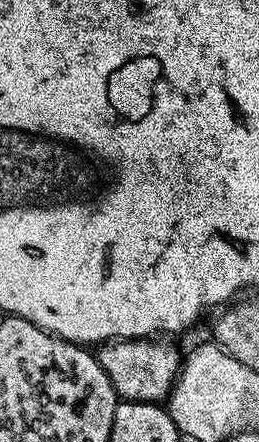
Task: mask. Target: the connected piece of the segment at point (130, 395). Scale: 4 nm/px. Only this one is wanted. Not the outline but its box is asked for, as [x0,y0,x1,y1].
[98,338,181,404]

